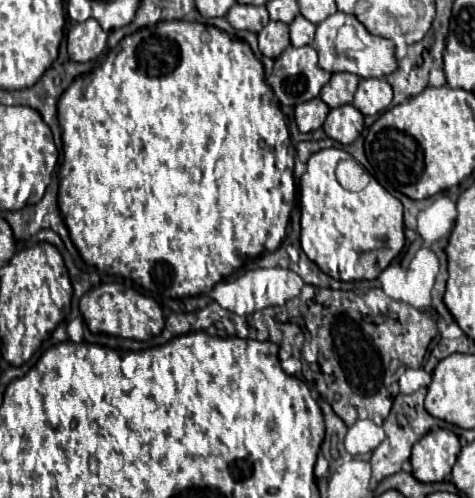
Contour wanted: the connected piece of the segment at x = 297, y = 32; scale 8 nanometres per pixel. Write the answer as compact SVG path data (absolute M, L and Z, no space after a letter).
M301 14L289 24L291 30L291 44L293 46L307 46L315 38L315 24L305 20Z

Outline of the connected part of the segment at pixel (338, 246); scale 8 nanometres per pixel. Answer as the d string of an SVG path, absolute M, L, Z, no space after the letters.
M327 148L327 150L315 152L307 160L307 170L299 178L299 188L301 188L301 200L299 200L299 204L301 204L301 248L309 256L309 260L313 260L331 278L337 278L343 282L373 280L389 266L389 262L405 246L403 206L375 178L371 178L371 182L361 192L349 192L349 190L341 188L341 184L335 178L335 166L345 156L349 156L345 150Z

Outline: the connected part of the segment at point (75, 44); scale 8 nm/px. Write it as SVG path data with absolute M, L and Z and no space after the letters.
M89 18L75 24L67 34L69 58L75 62L89 62L100 56L107 47L108 34L101 30L99 22Z

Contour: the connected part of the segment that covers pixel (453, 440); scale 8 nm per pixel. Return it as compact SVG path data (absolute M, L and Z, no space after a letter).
M451 430L427 432L412 448L413 476L421 482L441 482L451 472L459 450L459 438Z

